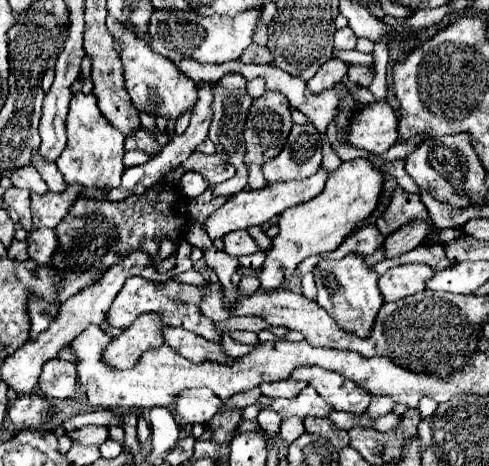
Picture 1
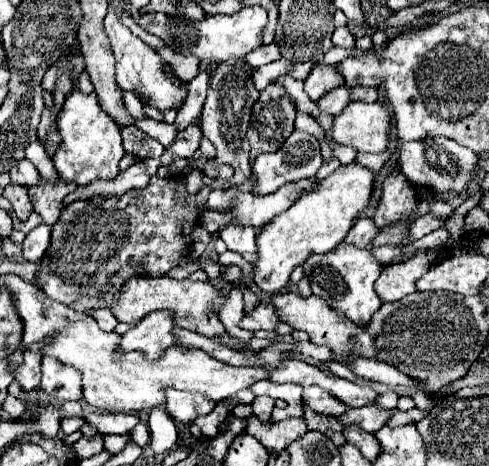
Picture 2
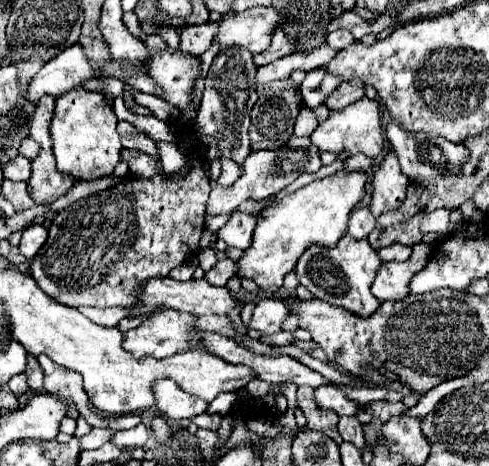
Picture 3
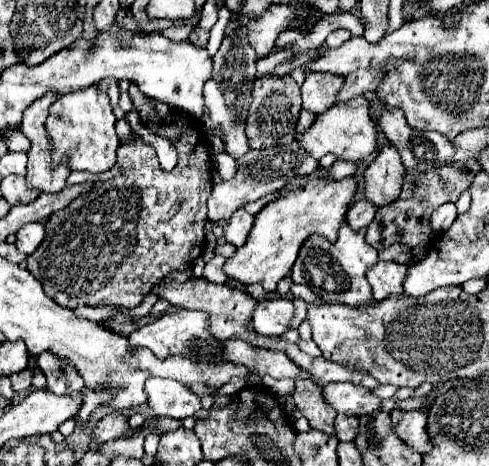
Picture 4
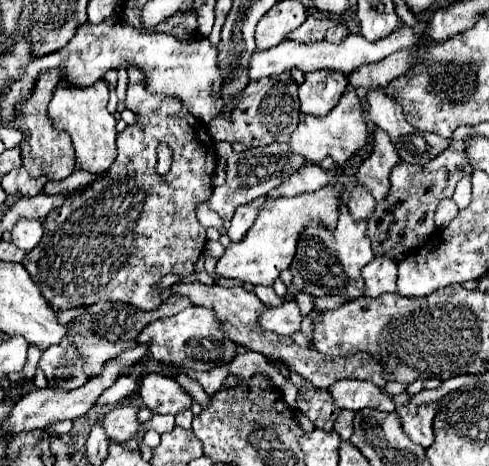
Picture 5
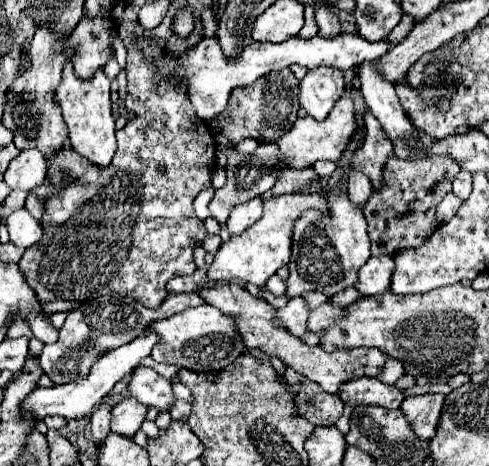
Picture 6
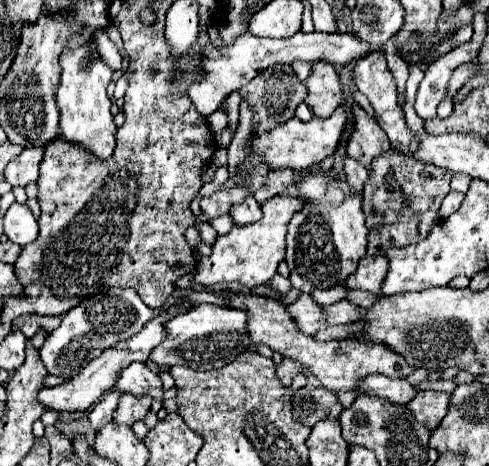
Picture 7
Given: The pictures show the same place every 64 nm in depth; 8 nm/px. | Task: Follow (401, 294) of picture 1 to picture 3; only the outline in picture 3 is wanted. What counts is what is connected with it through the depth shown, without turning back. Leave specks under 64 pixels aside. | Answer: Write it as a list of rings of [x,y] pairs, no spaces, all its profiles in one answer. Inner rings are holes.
[[[416,244],[412,250],[412,256],[406,262],[384,262],[380,266],[380,272],[376,274],[376,280],[372,284],[372,294],[380,300],[402,300],[410,294],[410,280],[414,274],[418,274],[430,260],[432,248],[428,244]]]

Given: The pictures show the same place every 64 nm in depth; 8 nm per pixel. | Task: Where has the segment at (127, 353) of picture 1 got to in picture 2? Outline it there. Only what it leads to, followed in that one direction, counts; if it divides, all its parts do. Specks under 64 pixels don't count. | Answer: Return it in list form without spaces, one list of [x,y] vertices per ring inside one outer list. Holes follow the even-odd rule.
[[[150,312],[120,338],[120,350],[138,350],[148,358],[160,358],[166,348],[176,344],[172,328],[174,320],[170,312]]]

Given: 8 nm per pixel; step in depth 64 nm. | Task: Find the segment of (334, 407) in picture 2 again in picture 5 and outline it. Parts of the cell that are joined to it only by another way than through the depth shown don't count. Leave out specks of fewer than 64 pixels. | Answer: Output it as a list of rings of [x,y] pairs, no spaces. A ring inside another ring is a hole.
[[[338,380],[328,388],[328,394],[342,410],[382,410],[382,412],[394,412],[392,396],[386,396],[380,392],[378,386],[368,384],[366,380]]]

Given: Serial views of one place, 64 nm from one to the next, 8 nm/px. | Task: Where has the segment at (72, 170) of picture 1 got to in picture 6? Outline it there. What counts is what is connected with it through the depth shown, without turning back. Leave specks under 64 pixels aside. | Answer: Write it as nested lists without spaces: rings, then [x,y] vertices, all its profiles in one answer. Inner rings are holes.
[[[66,62],[62,72],[62,82],[54,92],[56,104],[62,110],[62,118],[70,130],[72,150],[80,156],[88,158],[94,166],[108,166],[116,154],[116,138],[114,138],[114,116],[110,104],[110,80],[100,70],[90,80],[82,80],[74,76],[72,64]]]

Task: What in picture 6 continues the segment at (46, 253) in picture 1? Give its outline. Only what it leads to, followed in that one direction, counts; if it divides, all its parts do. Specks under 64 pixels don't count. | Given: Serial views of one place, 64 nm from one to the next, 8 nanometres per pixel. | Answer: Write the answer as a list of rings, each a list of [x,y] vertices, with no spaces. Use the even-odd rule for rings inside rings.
[[[26,208],[12,212],[6,218],[6,226],[10,232],[10,242],[14,242],[16,246],[30,248],[32,244],[36,244],[42,238],[40,222],[36,218],[32,218]]]

